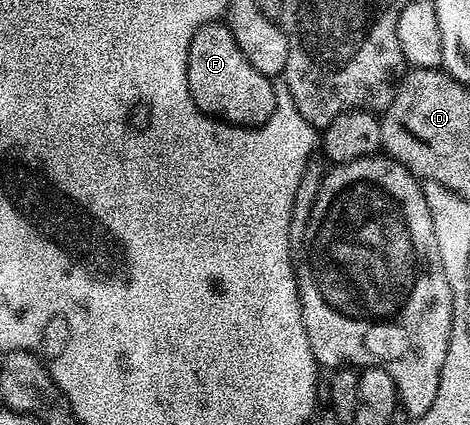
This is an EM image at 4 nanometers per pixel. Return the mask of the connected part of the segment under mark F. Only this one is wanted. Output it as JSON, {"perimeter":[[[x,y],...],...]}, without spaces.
{"perimeter":[[[208,20],[190,36],[188,88],[192,92],[192,100],[196,100],[202,111],[232,126],[260,127],[278,106],[275,83],[248,64],[248,56],[240,52],[236,36],[232,36],[222,20]]]}

